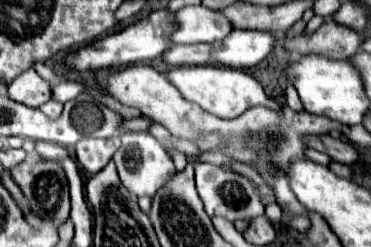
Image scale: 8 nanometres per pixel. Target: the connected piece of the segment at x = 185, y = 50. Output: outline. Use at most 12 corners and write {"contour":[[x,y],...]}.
{"contour":[[172,45],[162,55],[170,67],[208,65],[210,45]]}

